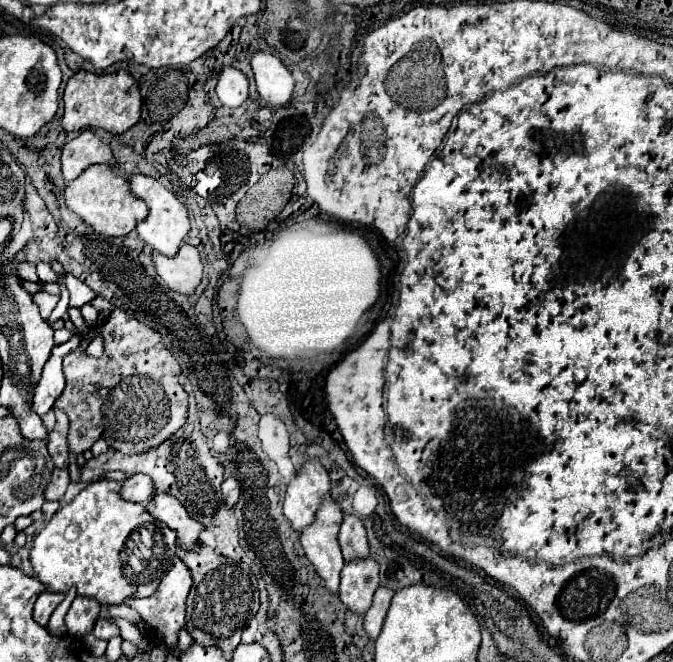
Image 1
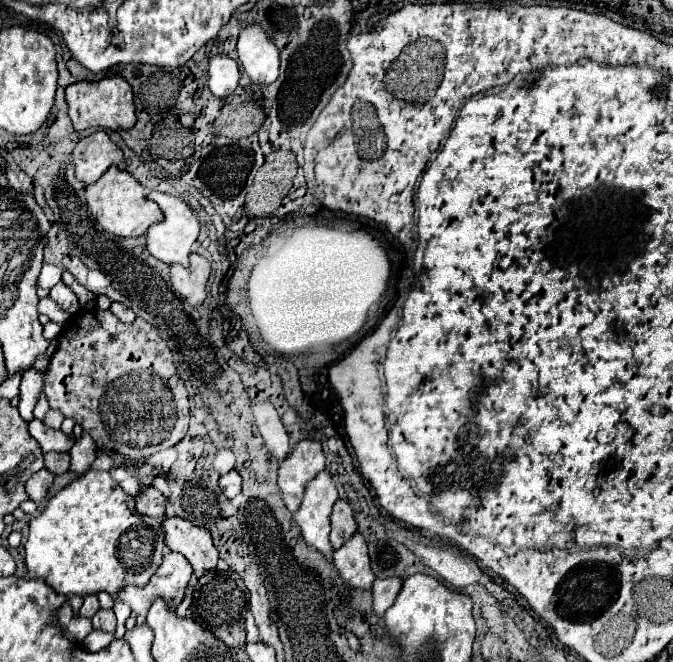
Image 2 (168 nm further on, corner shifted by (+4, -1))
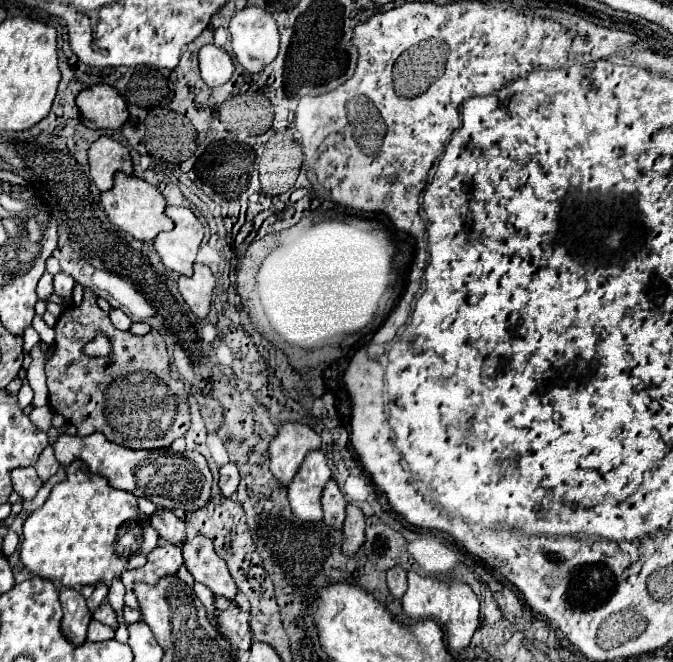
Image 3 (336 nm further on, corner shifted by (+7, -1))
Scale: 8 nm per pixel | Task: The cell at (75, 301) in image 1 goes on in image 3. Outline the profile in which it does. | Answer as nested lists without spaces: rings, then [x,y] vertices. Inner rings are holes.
[[[112,308],[112,310],[110,310],[110,320],[112,320],[112,324],[114,324],[116,328],[120,328],[120,330],[128,330],[130,324],[132,324],[132,320],[130,320],[120,308]]]

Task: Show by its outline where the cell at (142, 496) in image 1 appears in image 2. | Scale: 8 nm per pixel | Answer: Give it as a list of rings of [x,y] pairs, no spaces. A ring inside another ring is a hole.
[[[153,486],[141,488],[141,494],[135,498],[135,508],[143,516],[151,518],[165,518],[165,496],[155,490]]]

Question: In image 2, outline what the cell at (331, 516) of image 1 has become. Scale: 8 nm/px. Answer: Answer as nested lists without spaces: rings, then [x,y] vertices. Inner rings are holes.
[[[323,470],[319,472],[319,476],[315,476],[315,480],[311,480],[311,484],[307,484],[305,498],[299,510],[293,514],[305,542],[317,548],[329,560],[333,552],[329,542],[329,516],[337,498],[339,498],[337,486],[331,474]]]

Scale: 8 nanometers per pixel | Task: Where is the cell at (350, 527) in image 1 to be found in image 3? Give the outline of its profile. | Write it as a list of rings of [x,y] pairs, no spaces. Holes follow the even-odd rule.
[[[330,480],[330,484],[324,488],[324,494],[322,494],[322,510],[324,510],[324,522],[334,528],[334,530],[340,530],[342,524],[344,524],[344,518],[346,518],[346,498],[344,494],[340,492],[338,484],[334,480]]]

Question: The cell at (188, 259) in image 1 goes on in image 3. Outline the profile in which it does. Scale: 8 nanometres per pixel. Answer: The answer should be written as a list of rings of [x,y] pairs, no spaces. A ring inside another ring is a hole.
[[[194,264],[194,274],[192,276],[178,276],[178,290],[190,310],[198,316],[204,318],[210,310],[210,300],[212,300],[212,290],[214,290],[214,274],[210,272],[208,266],[204,264]]]

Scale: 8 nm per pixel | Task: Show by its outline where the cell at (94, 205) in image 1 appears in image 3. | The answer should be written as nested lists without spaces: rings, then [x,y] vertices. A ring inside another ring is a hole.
[[[116,172],[112,188],[102,192],[100,200],[102,200],[104,214],[108,216],[108,220],[114,226],[118,226],[122,232],[128,232],[130,236],[134,236],[136,240],[154,240],[156,234],[164,232],[164,230],[172,230],[172,220],[168,220],[168,216],[164,214],[166,202],[162,198],[162,194],[140,178]]]

